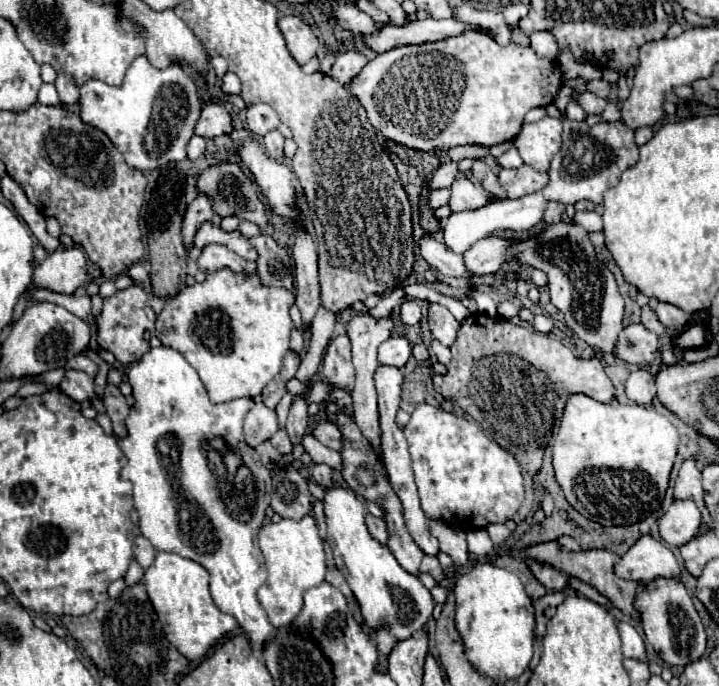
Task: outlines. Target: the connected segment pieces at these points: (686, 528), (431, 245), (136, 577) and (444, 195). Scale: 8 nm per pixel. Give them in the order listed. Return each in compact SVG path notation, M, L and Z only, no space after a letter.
M673 501L669 511L659 519L659 535L673 547L689 543L701 525L701 515L695 503Z
M423 237L419 243L421 255L423 259L439 273L449 273L453 277L461 277L461 279L473 279L475 275L465 267L463 255L453 253L449 247L445 247L445 243L435 241L433 237Z
M133 559L131 565L129 565L129 571L127 571L127 575L125 575L125 583L127 583L127 585L135 585L135 583L139 583L139 581L143 579L143 575L145 575L145 569Z
M433 189L431 191L431 197L429 197L429 205L433 209L437 209L441 205L447 205L449 203L449 195L451 195L449 189Z

